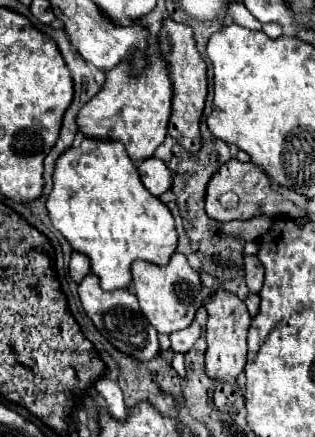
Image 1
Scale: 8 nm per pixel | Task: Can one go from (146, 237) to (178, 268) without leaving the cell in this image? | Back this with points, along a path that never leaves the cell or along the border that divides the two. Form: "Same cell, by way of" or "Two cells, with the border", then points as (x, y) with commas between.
Two cells, with the border (130, 288), (133, 280), (131, 267), (135, 261), (146, 261), (158, 266), (167, 266), (172, 256), (177, 252)

